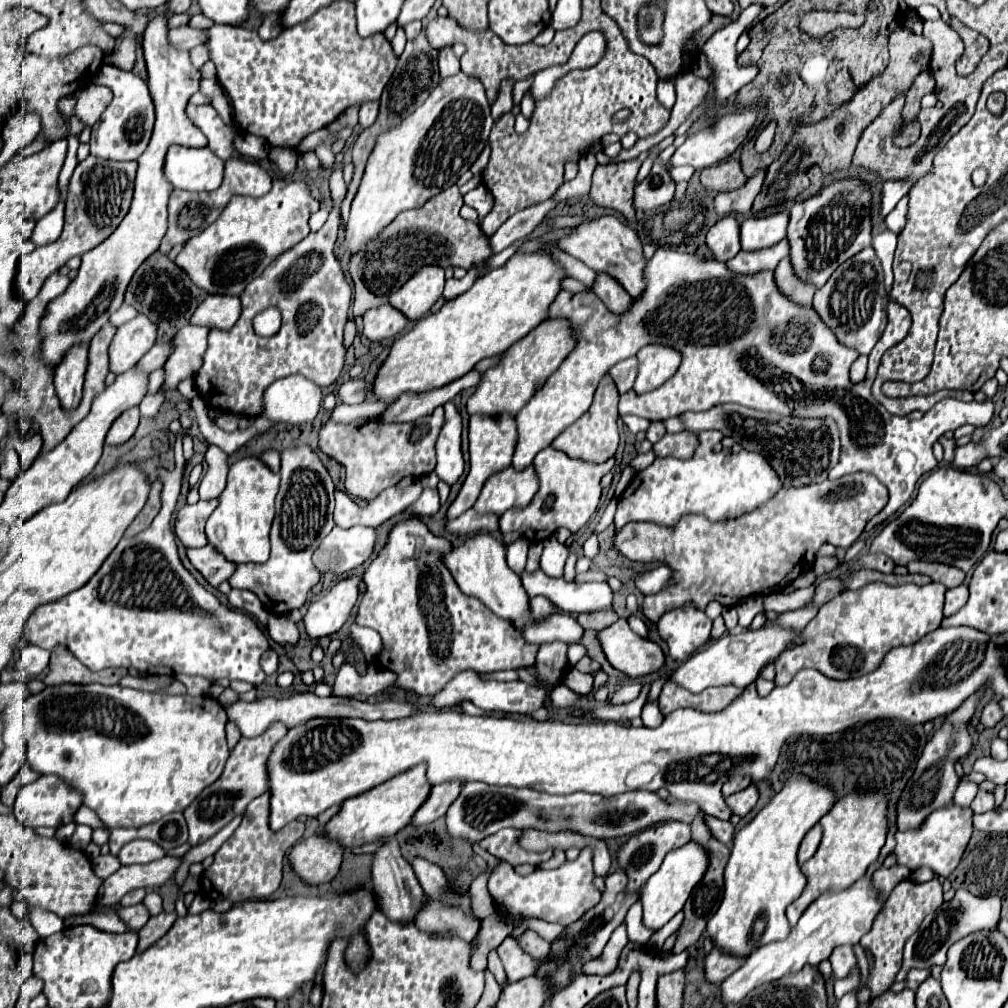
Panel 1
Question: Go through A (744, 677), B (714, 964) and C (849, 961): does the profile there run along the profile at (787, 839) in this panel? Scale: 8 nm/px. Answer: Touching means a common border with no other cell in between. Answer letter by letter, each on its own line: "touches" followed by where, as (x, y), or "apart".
A: apart
B: touches (728, 953)
C: apart

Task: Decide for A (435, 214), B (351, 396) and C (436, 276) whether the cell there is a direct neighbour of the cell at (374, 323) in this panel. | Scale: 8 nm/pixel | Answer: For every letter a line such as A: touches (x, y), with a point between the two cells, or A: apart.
A: touches (374, 306)
B: apart
C: touches (399, 310)

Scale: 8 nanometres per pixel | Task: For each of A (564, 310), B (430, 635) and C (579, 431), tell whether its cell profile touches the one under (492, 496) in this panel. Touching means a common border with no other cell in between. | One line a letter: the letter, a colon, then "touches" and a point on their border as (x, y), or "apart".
A: touches (521, 469)
B: apart
C: apart

